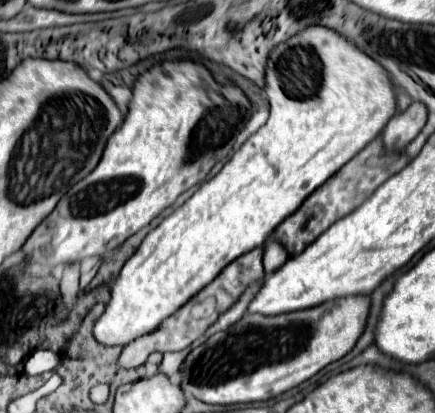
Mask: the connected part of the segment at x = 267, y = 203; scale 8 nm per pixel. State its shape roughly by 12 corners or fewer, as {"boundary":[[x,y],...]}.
{"boundary":[[324,26],[270,54],[268,122],[150,230],[94,326],[152,332],[396,112]]}

